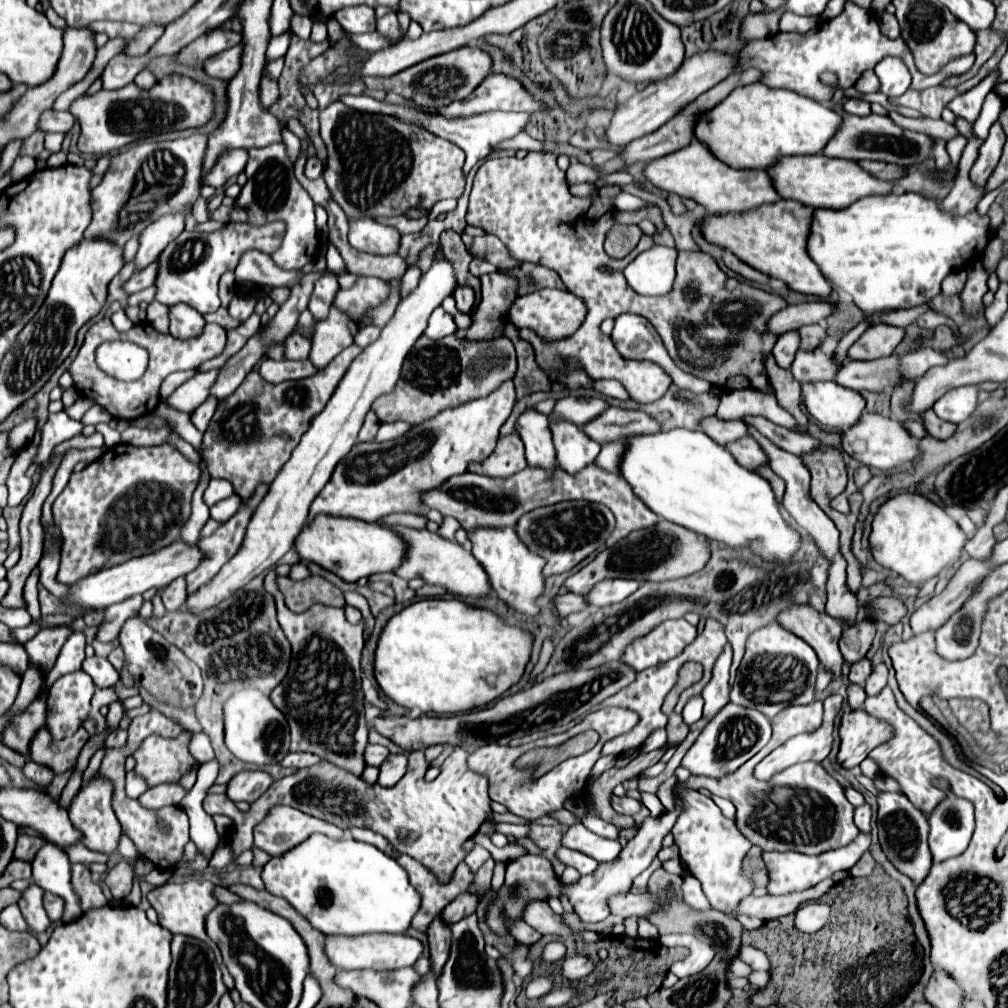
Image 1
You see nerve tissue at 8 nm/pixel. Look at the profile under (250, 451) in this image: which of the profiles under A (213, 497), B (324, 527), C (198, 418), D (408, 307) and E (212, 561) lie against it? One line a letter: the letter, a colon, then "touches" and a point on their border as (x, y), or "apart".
A: touches (227, 480)
B: apart
C: touches (212, 418)
D: touches (313, 417)
E: touches (254, 491)

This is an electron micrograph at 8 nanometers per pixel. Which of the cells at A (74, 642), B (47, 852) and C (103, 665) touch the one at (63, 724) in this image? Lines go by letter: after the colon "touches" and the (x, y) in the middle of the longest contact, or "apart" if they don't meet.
A: touches (63, 675)
B: apart
C: touches (90, 677)

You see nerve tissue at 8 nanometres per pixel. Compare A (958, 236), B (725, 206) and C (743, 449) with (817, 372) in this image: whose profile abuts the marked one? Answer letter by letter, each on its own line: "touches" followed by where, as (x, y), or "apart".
A: touches (834, 360)
B: apart
C: apart

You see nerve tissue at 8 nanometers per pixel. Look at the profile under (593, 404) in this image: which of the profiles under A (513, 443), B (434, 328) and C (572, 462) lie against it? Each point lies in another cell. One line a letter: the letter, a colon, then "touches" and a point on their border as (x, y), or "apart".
A: apart
B: apart
C: touches (567, 422)

